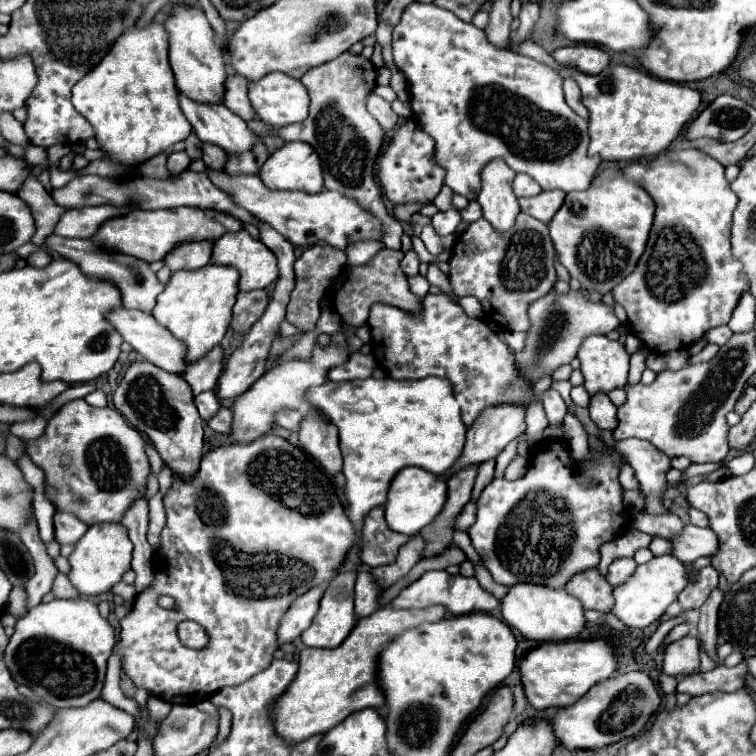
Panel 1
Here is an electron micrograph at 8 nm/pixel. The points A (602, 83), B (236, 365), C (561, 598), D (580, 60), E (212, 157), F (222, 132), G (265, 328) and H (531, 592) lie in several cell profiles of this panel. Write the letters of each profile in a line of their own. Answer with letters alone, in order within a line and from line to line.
A
B G
C H
D
E
F

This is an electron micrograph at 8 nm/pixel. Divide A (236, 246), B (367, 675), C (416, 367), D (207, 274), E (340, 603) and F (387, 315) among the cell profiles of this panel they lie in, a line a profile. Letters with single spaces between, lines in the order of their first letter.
A
B
C F
D
E

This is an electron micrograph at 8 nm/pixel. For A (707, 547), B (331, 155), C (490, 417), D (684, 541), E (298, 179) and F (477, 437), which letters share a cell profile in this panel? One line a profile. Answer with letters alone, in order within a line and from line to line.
A D
B
C F
E

